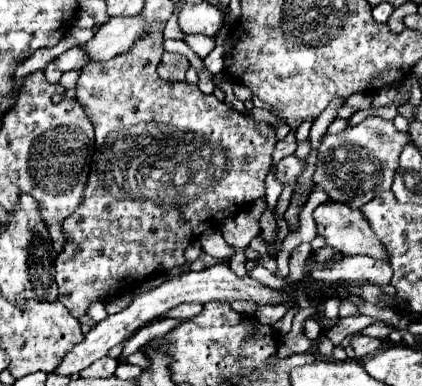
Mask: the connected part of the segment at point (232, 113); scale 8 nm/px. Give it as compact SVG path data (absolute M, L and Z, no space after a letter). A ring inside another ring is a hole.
M158 32L158 36L142 36L142 40L138 40L138 44L134 44L134 48L130 48L130 52L120 54L120 56L106 60L106 62L88 62L80 70L80 78L78 78L78 84L76 84L76 100L86 110L86 114L88 114L88 118L94 126L94 132L96 132L96 164L90 172L90 178L88 178L88 184L86 184L86 194L84 194L80 208L64 220L64 232L68 234L70 240L68 240L64 252L60 252L58 260L56 260L58 302L62 302L74 318L82 318L92 302L98 302L98 300L106 302L108 298L112 298L116 294L132 292L150 274L162 274L162 272L168 272L172 268L184 266L186 264L184 250L196 238L200 238L200 234L204 230L210 230L210 228L218 230L226 218L240 214L246 206L250 206L254 200L258 200L264 194L264 178L266 178L266 172L272 164L272 152L274 152L274 146L278 142L276 130L272 126L268 126L266 122L258 122L248 114L244 116L244 114L228 108L214 94L208 94L208 96L202 94L196 84L189 84L186 81L167 82L162 80L156 74L156 66L160 64L160 58L162 58L162 52L164 52L162 42L164 42L162 32ZM142 124L152 126L152 130L150 128L144 130ZM166 124L176 126L176 132L160 132L160 126L166 126Z

